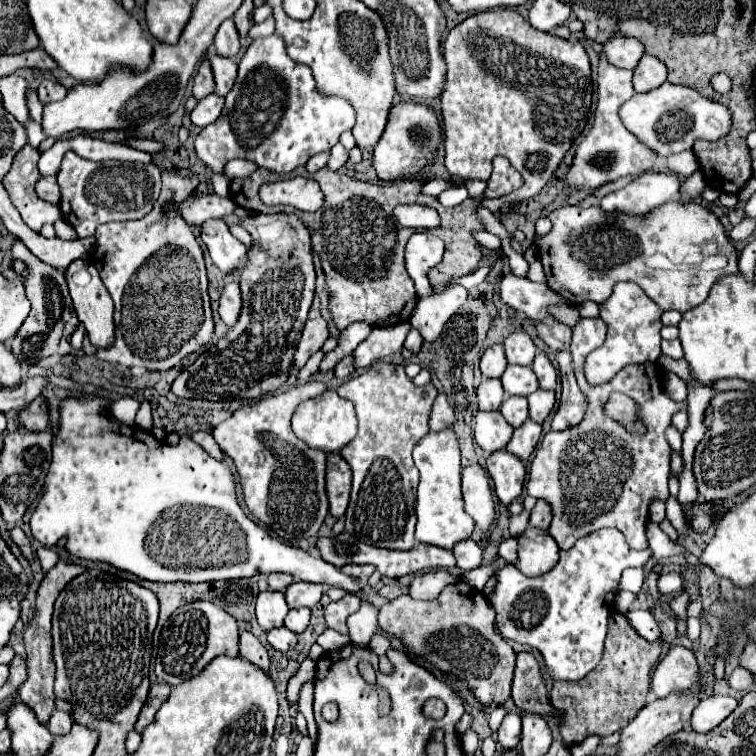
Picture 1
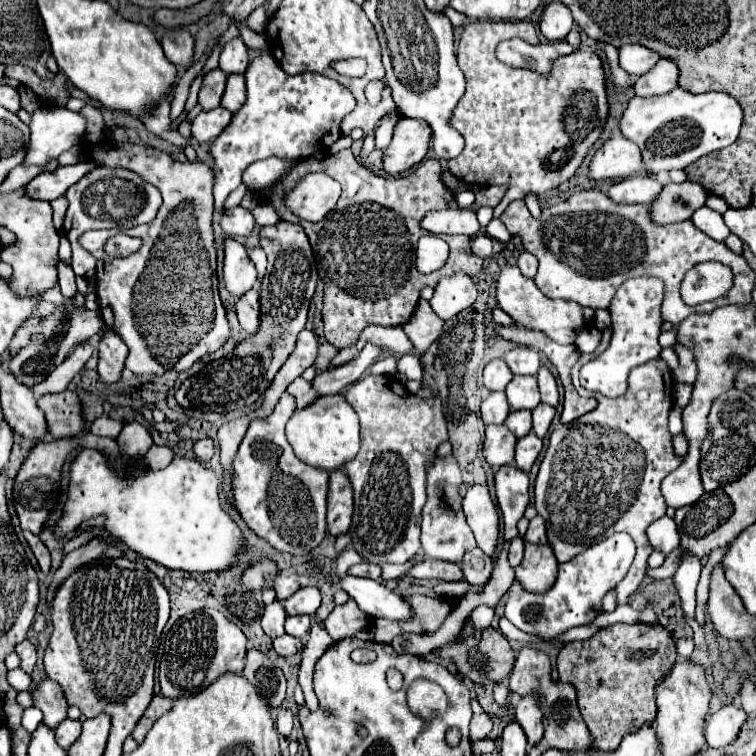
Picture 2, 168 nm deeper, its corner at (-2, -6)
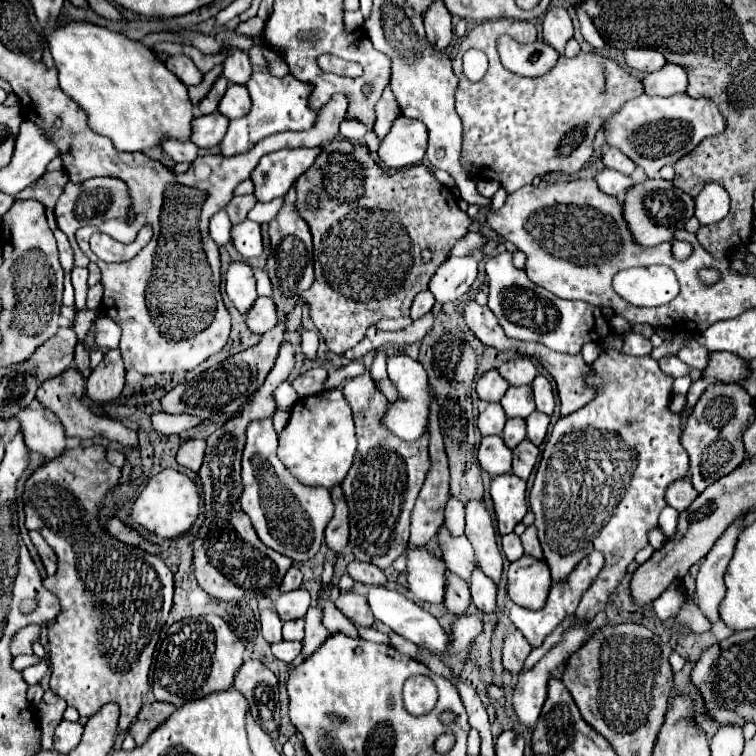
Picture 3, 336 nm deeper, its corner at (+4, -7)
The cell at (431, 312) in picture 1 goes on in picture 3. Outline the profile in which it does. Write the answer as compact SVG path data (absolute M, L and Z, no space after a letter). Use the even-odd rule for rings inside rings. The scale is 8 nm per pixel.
M474 254L454 258L450 256L432 276L430 290L434 292L436 300L440 304L450 302L466 294L476 280L478 274L478 258Z

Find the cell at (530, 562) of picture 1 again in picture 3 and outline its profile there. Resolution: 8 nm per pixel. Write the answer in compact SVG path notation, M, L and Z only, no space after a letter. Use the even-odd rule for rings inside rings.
M524 554L520 560L512 562L508 568L508 598L514 604L520 604L522 608L528 610L540 610L546 604L548 592L550 592L550 570L544 560L534 560L532 556Z

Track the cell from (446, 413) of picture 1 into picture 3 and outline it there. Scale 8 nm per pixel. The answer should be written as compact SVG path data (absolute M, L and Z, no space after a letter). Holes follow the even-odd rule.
M450 498L448 506L446 506L444 526L448 528L448 532L452 536L462 536L464 534L464 504L462 502L456 502L454 498Z

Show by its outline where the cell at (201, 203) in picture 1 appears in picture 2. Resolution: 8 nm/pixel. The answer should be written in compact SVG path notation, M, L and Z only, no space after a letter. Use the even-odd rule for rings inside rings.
M242 205L226 209L220 219L220 227L228 237L244 237L254 227L254 217Z

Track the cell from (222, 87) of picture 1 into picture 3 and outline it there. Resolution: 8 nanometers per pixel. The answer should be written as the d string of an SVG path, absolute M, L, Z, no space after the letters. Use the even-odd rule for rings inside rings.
M230 84L230 88L226 90L226 94L218 106L218 110L230 120L246 116L250 112L250 108L252 108L250 94L248 94L246 86L240 86L240 84Z

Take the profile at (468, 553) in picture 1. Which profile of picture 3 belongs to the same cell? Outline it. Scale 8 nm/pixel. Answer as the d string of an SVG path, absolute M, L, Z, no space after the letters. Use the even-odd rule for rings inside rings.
M474 570L470 578L470 590L472 590L472 602L482 614L490 614L496 610L496 584L484 576L482 570Z

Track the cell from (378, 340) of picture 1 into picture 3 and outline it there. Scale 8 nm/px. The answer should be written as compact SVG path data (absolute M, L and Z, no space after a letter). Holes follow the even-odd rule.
M310 368L304 374L300 374L296 380L292 380L292 388L296 390L296 394L300 398L318 394L324 390L322 384L324 384L326 376L328 376L328 372L324 368Z

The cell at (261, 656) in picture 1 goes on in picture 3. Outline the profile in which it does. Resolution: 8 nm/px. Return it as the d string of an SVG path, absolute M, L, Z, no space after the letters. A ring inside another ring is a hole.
M248 660L242 664L242 668L238 670L232 688L236 688L250 706L250 714L254 716L254 720L272 736L278 738L278 730L280 730L280 720L276 716L276 708L278 708L278 678L274 676L272 670L268 670L260 660Z

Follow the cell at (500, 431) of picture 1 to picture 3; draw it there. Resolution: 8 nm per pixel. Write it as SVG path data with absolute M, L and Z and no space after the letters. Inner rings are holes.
M486 436L478 448L478 462L492 478L512 472L512 450L500 436Z

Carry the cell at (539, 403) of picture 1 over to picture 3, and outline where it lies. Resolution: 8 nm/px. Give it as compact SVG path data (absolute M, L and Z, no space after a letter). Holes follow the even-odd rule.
M532 412L528 418L528 440L534 442L536 446L540 446L546 438L546 432L548 432L548 424L550 424L550 418L542 412Z

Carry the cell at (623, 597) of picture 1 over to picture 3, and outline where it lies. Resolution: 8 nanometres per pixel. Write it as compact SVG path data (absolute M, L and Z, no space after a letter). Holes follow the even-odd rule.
M614 334L602 340L602 356L592 364L592 370L596 376L606 376L604 388L598 388L598 396L586 404L582 410L562 416L544 446L540 466L536 470L536 480L530 490L530 510L536 514L534 526L538 528L538 538L544 550L544 560L552 572L554 582L564 582L570 572L576 568L576 564L588 556L590 552L598 550L606 558L606 566L602 568L600 576L592 582L590 590L584 592L574 618L576 624L570 626L558 644L554 644L540 662L520 676L516 688L514 688L514 710L518 714L518 720L526 726L536 726L536 720L542 712L542 706L546 702L548 692L548 680L554 668L564 664L574 652L580 650L580 646L586 642L588 634L586 628L592 622L592 618L604 610L608 596L614 592L614 588L622 582L626 576L628 564L634 560L636 552L648 544L648 532L658 526L658 516L662 508L666 506L664 492L668 484L688 476L688 454L680 444L680 414L674 414L670 410L670 394L672 394L672 382L674 378L660 370L658 362L652 356L624 356L622 352L616 352L610 348Z

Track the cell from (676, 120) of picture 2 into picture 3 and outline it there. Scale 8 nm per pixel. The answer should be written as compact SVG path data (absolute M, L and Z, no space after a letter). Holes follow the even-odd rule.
M642 94L628 100L616 114L604 122L604 134L608 146L618 148L638 166L642 166L648 178L654 178L666 164L674 164L688 152L692 152L704 138L716 136L724 130L726 120L718 112L718 106L708 98L690 98L688 94L676 94L670 98L658 98Z

